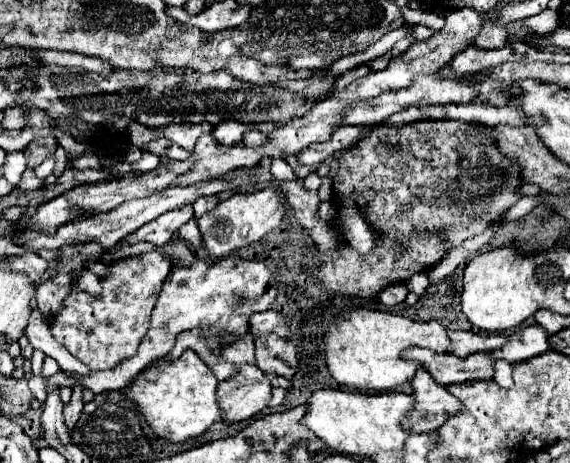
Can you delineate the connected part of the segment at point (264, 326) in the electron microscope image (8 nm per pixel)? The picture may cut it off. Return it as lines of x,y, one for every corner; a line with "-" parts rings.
266,310
266,312
254,314
250,318
250,334
252,336
256,336
256,334
270,334
270,332
276,332
278,336
286,336
284,318
278,312

